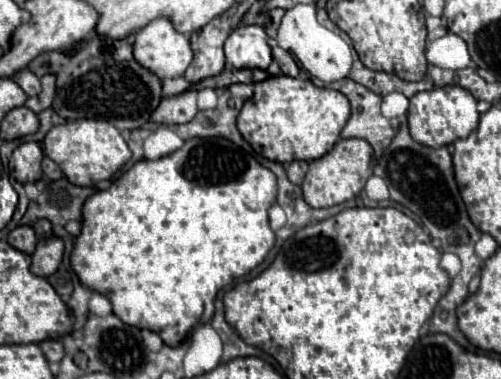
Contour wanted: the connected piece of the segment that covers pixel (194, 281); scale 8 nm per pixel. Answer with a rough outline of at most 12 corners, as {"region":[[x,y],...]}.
{"region":[[189,139],[87,197],[71,267],[177,347],[273,247],[277,179]]}

